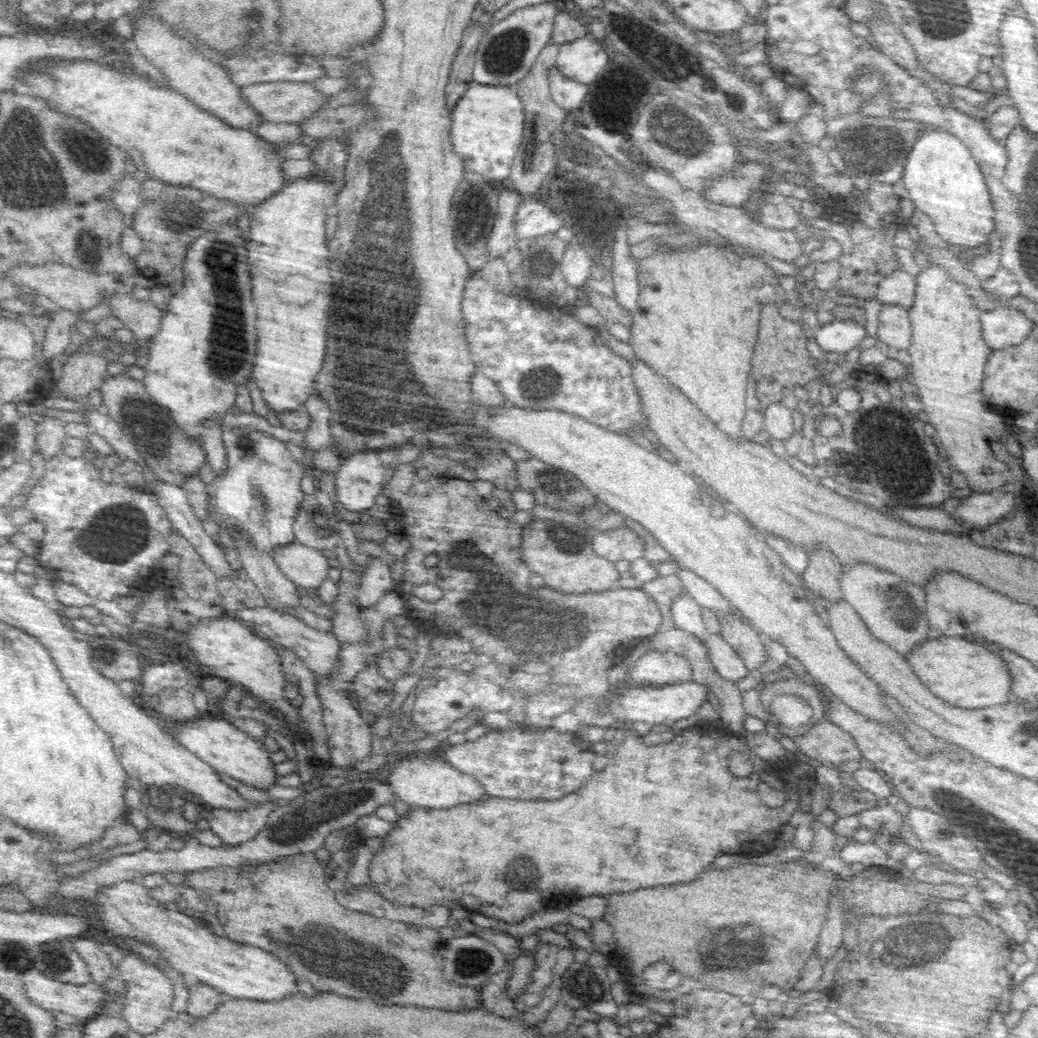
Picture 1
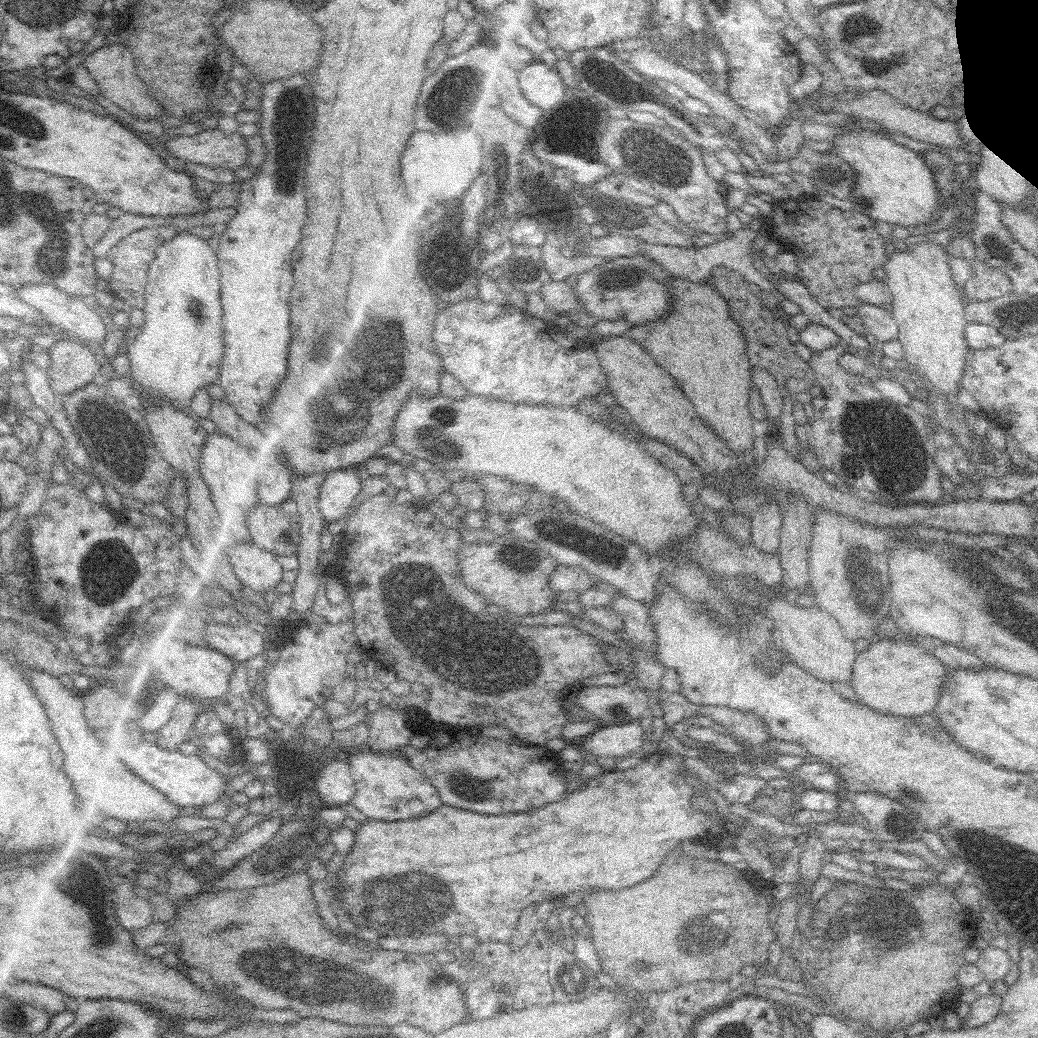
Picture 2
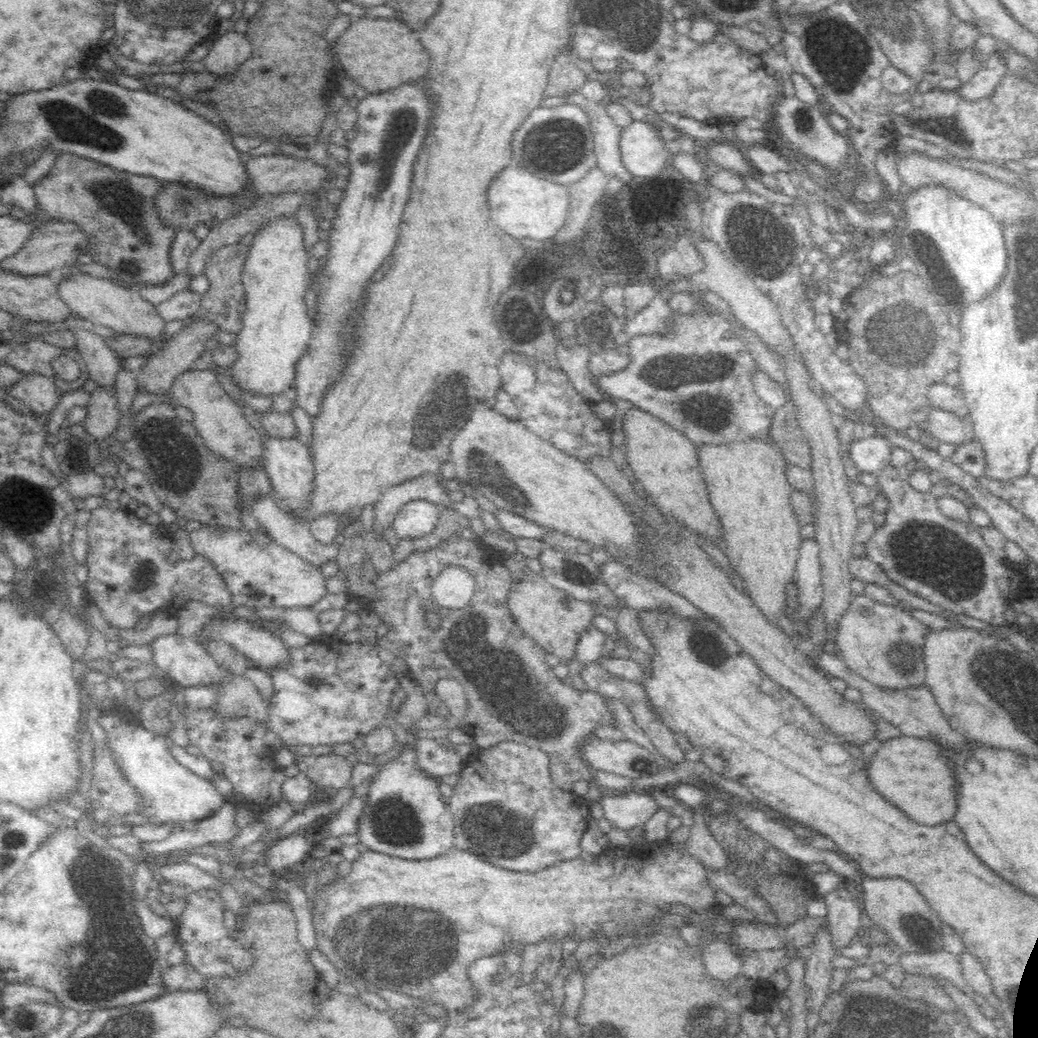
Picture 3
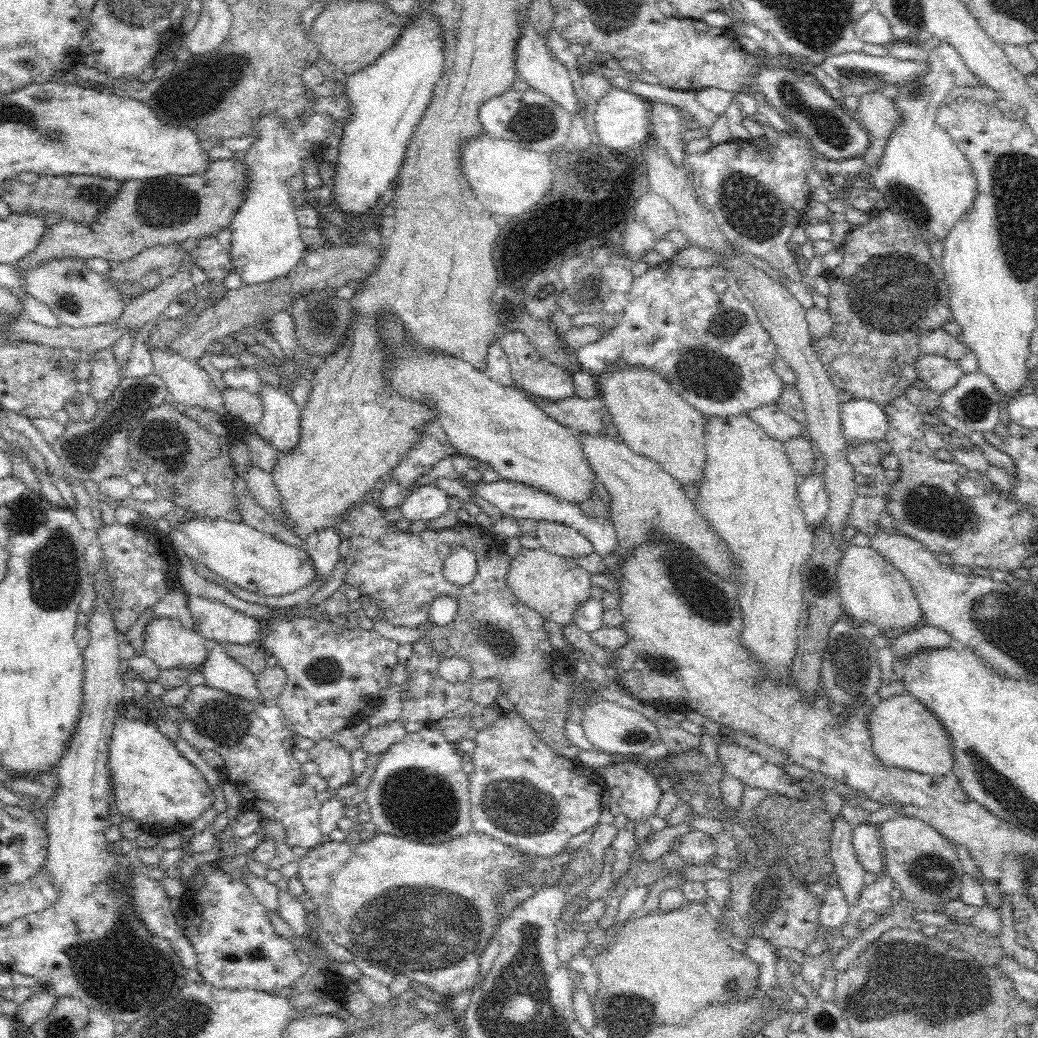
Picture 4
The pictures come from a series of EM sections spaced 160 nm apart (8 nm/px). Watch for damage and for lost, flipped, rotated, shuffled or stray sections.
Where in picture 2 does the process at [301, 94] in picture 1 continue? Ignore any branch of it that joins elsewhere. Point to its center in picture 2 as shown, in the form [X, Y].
[214, 149]

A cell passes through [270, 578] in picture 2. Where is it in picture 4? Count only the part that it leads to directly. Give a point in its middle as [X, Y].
[244, 555]

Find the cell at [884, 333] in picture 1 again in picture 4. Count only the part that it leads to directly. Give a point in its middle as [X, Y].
[937, 373]

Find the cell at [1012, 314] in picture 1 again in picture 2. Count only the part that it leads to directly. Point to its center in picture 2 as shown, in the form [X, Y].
[980, 337]

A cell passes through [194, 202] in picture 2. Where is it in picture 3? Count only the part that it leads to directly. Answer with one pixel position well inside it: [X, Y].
[137, 133]

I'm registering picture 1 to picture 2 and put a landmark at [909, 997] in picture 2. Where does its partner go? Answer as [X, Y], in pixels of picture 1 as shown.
[949, 1008]

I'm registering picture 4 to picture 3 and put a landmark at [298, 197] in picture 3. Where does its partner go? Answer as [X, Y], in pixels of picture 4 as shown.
[282, 192]

